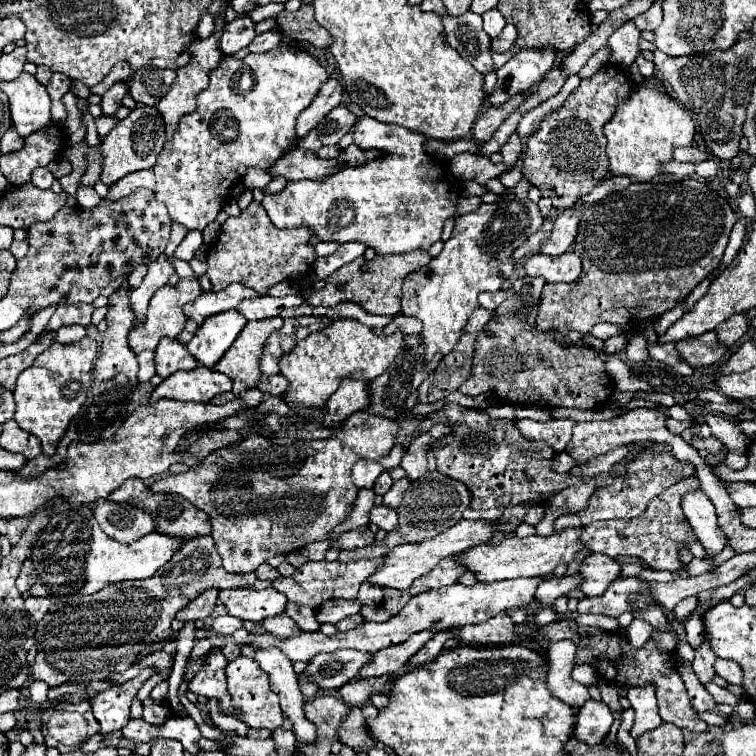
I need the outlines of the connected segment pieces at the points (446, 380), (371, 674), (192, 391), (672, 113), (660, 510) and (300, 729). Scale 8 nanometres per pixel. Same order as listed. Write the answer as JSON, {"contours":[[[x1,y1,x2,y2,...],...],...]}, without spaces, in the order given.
{"contours":[[[476,308,472,312,472,318,462,330,462,336,450,356,444,358,444,366,438,372,432,372,418,388,418,400,420,402,436,402,446,398,450,392,458,390,460,384,466,382,470,368,472,368,472,354,478,332,484,328,484,324,492,318,490,310]],[[424,630,418,634,412,634,404,644,396,644,392,648,384,648,376,652,374,662,366,664,360,670,360,678,378,678,384,674,396,674,408,664,408,658,412,658,432,636,434,636,432,630]],[[198,366,190,372,174,372,160,386,154,388,150,396,150,404,172,398,172,400,194,400,194,402,210,402,214,396,232,390,232,380,226,374,210,370,206,366]],[[636,84,628,100,616,106,612,120,604,126,604,134,608,138,606,154,610,158,610,172,614,176,630,176,636,182,646,182,660,174,664,162,672,160,674,146,694,142,694,122,690,114,662,90]],[[696,476,676,482,674,486,664,490,664,494,652,498,652,502,648,502,644,514,640,514,636,518,592,522,592,524,584,526,584,530,580,534,580,542,584,542,586,548,590,548,592,552,600,552,600,554,606,554,612,558,636,556,636,558,644,560,644,564,648,562,648,568,652,568,652,570,668,570,668,572,680,570,684,566,678,560,680,546,688,546,692,540,696,540,696,536,680,508,680,500,682,500,684,492,688,492,688,488,692,488,692,486,694,488,700,486]],[[274,646,268,650,256,650,256,660,270,676,270,686,278,694,280,706,294,726,294,734,302,738,302,742,312,742,314,724,308,724,308,718,304,716,304,696,298,688,298,676,292,668,292,662]]]}

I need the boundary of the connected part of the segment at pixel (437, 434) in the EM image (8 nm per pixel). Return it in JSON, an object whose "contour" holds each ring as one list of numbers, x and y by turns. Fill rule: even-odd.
{"contour":[[436,424,436,426,432,426,428,432,424,432,422,436,418,436,412,444,410,444,410,448,408,448,408,452,402,456,402,468,406,470,406,478,412,482,412,480,416,480,416,478,420,478,420,474,424,474,426,470,428,470,428,462,426,462,426,450,428,450,428,446,434,442,434,440,438,440,438,438,442,438,444,434,450,434,450,428,448,426,442,426,442,424]]}

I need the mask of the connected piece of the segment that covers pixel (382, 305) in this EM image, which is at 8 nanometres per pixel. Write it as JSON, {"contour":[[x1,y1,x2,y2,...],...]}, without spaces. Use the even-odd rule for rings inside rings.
{"contour":[[414,250,408,254,396,254,396,256,378,256,370,264,364,256,356,258,354,262,338,268,334,274,326,278,326,286,322,290,308,288,304,282,300,282,302,296,310,306,328,306,334,308,340,302,354,302,362,306,368,314,384,314,394,316,400,312,400,298,402,298,402,282,404,278,422,266,430,262,430,254,424,250]]}

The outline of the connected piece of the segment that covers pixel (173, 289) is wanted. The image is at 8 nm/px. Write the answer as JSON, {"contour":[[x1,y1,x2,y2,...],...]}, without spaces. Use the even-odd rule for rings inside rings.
{"contour":[[182,278,176,286,162,286,150,300,150,306,148,306,148,314,146,314,146,322,142,326,136,326,132,332,130,332,130,348,140,354,144,350,156,350,158,346,158,340,162,336,170,336,170,338,176,338,182,330,184,330,184,324,186,324,186,316,184,316,184,310,182,306,194,298,198,298,202,294,202,286,198,282,198,278]]}

